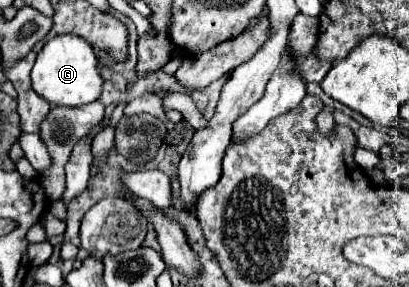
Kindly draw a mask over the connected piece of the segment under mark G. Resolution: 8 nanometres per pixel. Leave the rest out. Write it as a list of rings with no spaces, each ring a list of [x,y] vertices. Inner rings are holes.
[[[57,35],[55,39],[47,41],[47,45],[37,55],[35,67],[31,71],[31,81],[33,81],[33,91],[57,107],[87,105],[101,95],[101,85],[103,85],[93,47],[81,37],[73,35]]]

